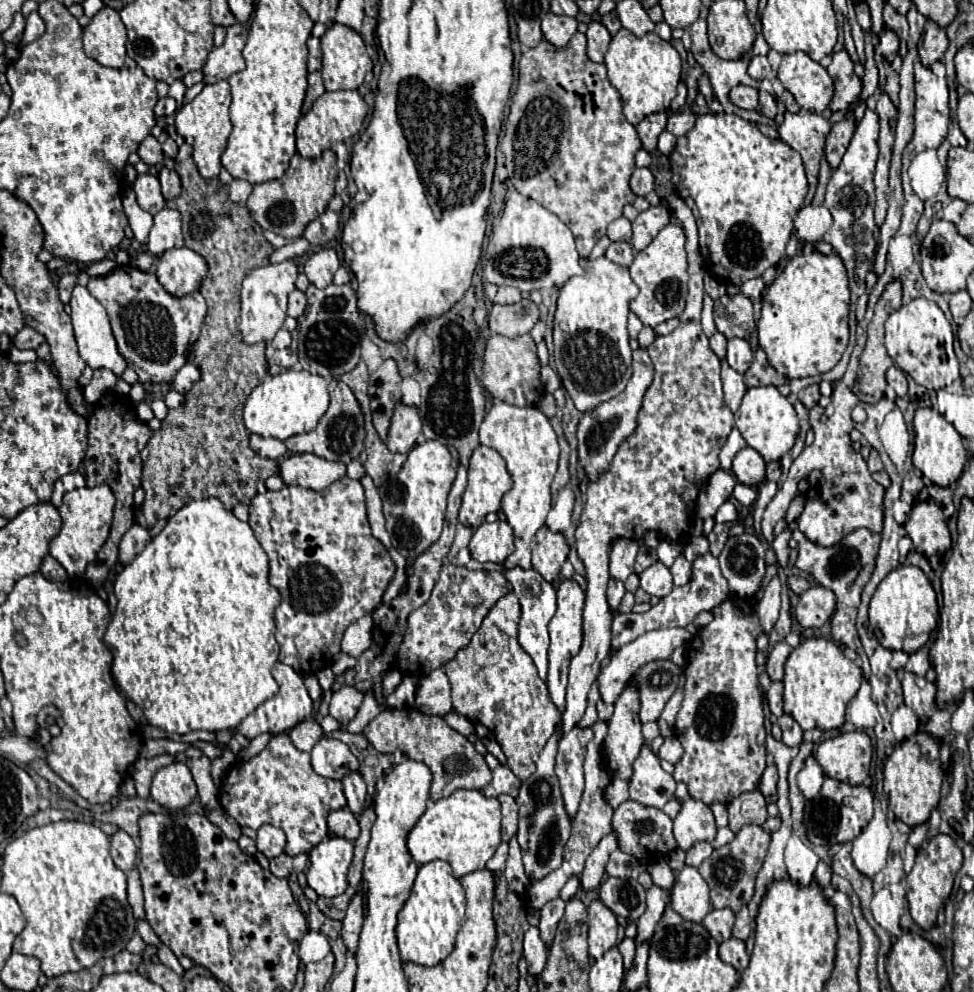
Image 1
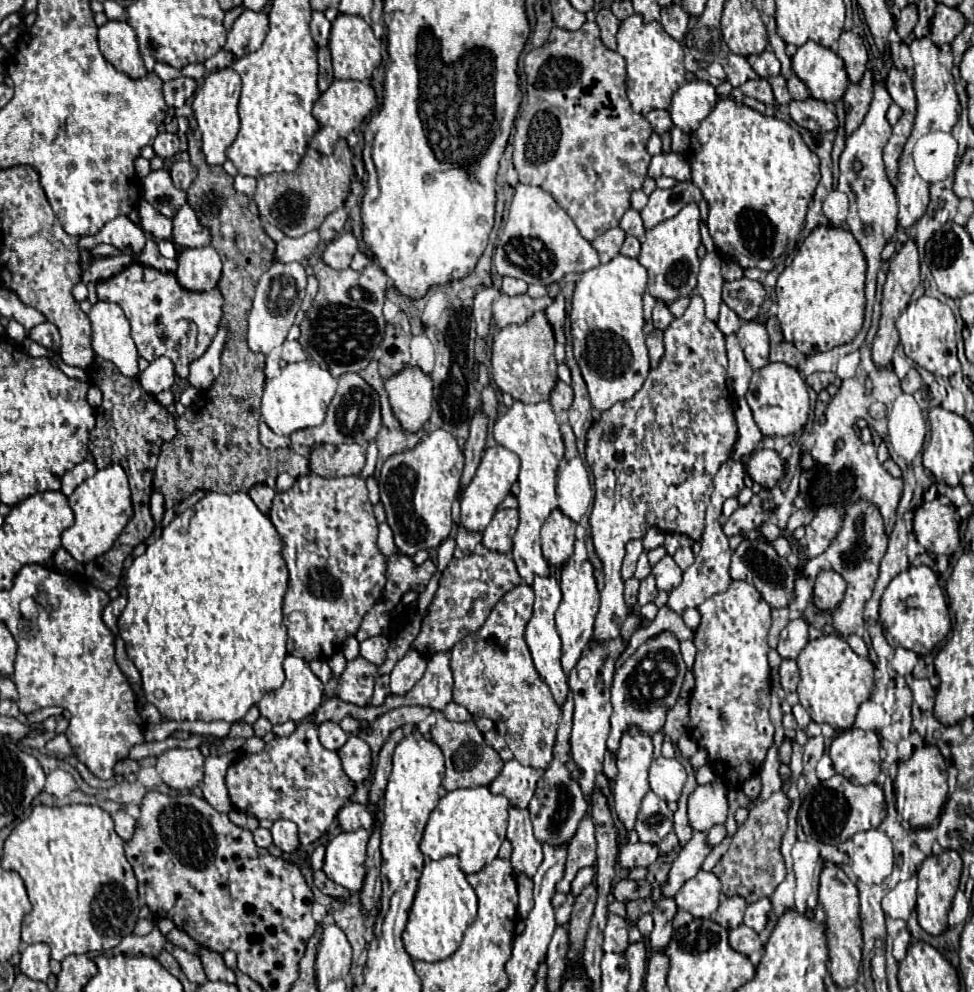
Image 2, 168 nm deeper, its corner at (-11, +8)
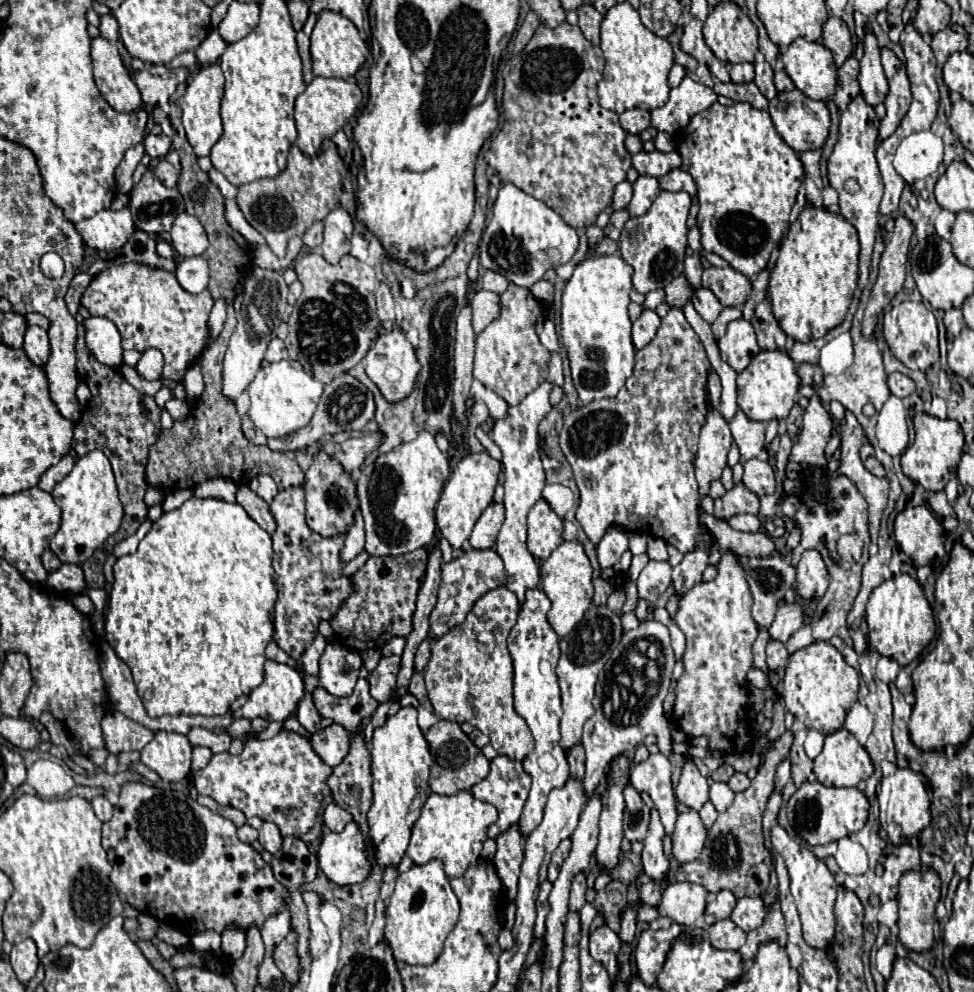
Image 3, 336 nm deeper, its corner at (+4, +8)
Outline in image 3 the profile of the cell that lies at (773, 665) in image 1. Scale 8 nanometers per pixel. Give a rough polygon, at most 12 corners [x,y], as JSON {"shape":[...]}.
{"shape":[[782,602],[770,638],[788,642],[804,624],[798,602]]}

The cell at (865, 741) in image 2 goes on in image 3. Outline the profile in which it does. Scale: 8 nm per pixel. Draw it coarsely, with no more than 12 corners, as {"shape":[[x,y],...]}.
{"shape":[[840,728],[814,758],[824,786],[856,786],[874,774],[864,746]]}

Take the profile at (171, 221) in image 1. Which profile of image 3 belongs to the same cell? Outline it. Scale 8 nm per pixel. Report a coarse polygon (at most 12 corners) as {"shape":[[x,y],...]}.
{"shape":[[186,212],[174,220],[174,250],[184,258],[210,246],[204,226]]}

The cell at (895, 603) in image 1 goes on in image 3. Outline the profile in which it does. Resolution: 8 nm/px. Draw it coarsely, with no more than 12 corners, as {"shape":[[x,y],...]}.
{"shape":[[900,574],[866,604],[870,648],[908,666],[937,636],[920,584]]}

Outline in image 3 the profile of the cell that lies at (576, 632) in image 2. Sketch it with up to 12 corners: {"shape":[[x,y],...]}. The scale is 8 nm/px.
{"shape":[[580,540],[540,564],[548,622],[564,638],[590,608],[592,566]]}

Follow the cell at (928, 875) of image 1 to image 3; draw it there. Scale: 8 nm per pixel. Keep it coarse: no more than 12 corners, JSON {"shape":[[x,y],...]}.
{"shape":[[930,868],[904,872],[898,928],[906,950],[934,944],[940,878]]}

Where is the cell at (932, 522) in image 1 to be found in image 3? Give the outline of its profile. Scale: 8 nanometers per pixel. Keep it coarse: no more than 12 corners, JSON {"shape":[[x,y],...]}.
{"shape":[[926,506],[894,520],[898,548],[916,564],[944,556],[944,532]]}

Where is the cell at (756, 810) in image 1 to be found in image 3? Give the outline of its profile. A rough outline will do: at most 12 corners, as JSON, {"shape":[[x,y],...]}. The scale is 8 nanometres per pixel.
{"shape":[[736,772],[728,786],[732,792],[744,792],[750,778],[744,772]]}

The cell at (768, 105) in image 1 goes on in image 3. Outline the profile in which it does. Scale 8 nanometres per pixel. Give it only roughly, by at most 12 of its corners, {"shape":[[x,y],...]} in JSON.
{"shape":[[754,62],[754,84],[772,100],[778,92],[768,62]]}

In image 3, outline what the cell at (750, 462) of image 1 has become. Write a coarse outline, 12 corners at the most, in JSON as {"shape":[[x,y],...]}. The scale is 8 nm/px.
{"shape":[[768,462],[744,464],[744,486],[758,496],[776,492]]}

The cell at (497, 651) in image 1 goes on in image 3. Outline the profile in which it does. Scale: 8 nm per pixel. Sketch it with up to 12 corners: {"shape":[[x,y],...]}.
{"shape":[[486,592],[432,644],[440,720],[488,730],[502,756],[534,746],[512,700],[506,638],[518,598]]}

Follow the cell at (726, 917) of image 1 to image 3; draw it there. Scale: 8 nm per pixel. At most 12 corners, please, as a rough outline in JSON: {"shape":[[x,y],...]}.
{"shape":[[718,892],[706,906],[706,924],[730,918],[736,896]]}

